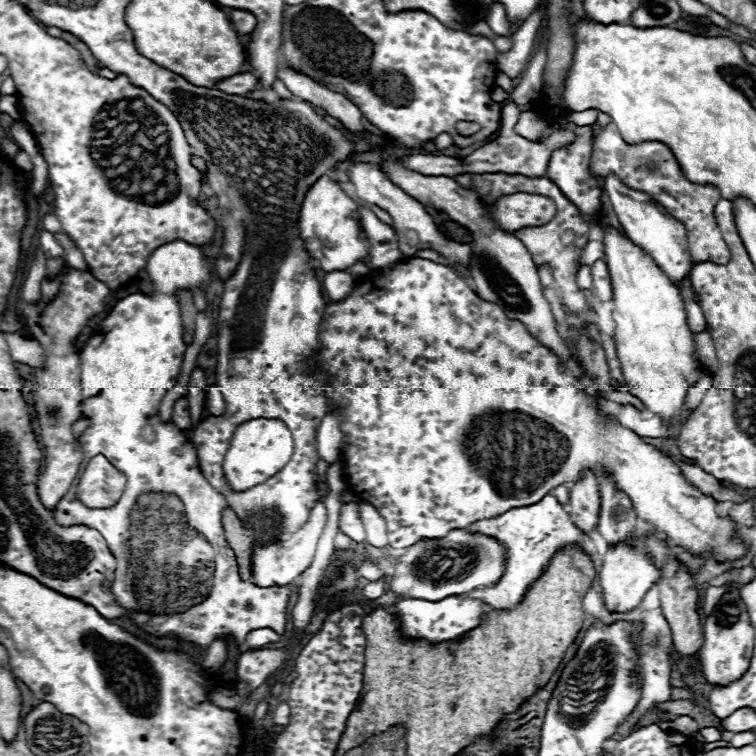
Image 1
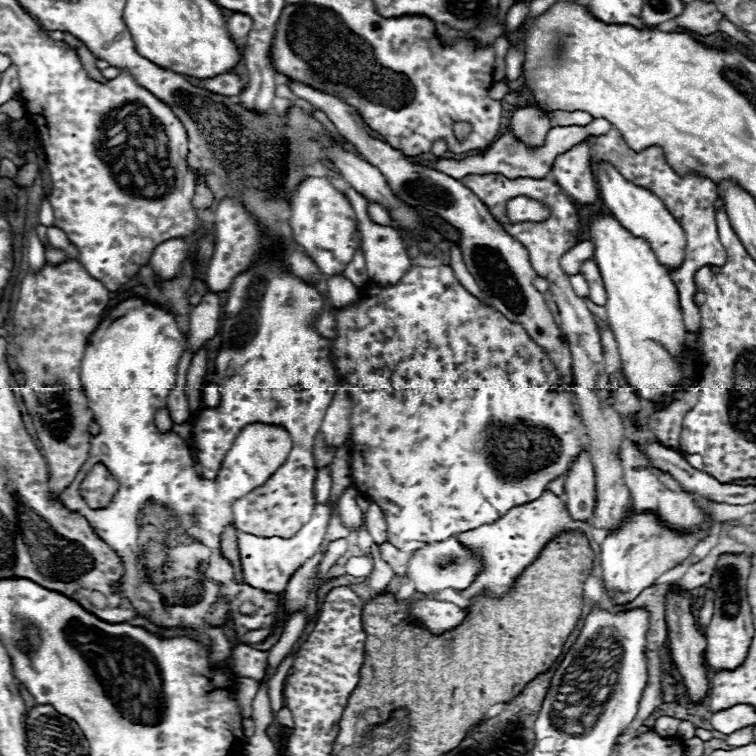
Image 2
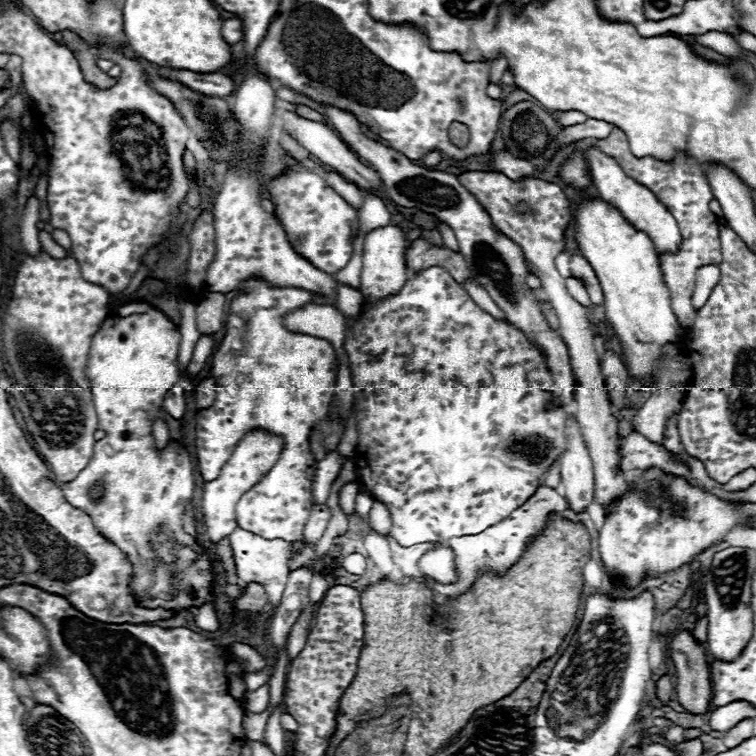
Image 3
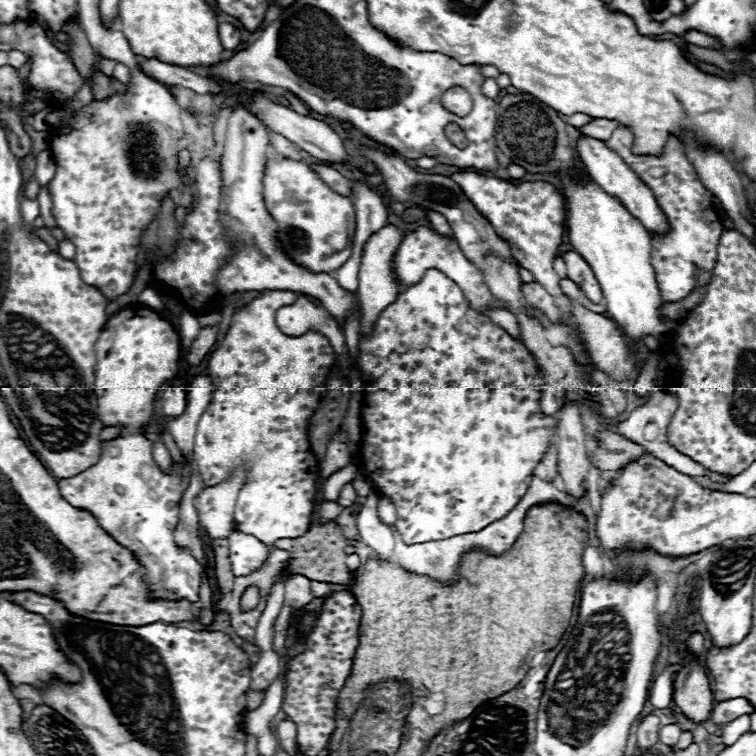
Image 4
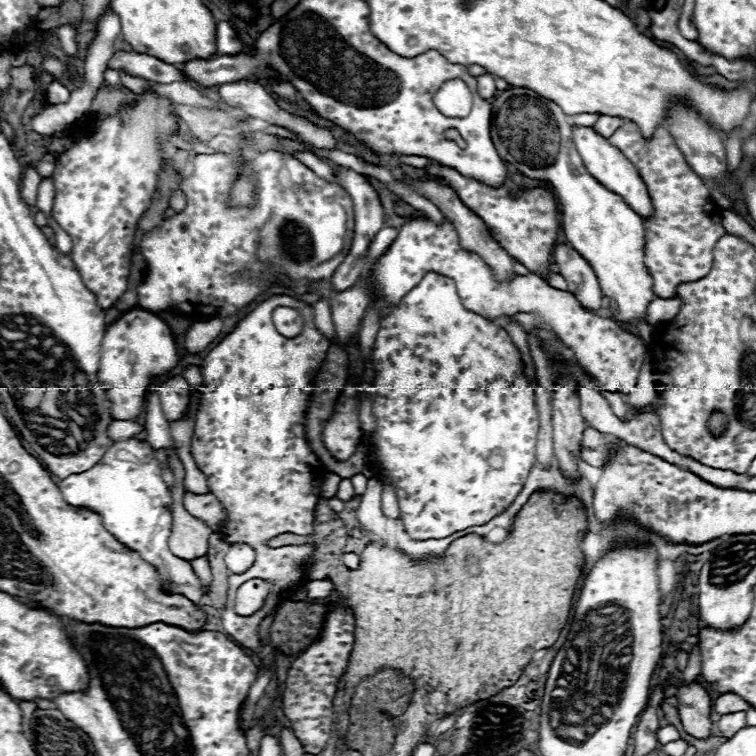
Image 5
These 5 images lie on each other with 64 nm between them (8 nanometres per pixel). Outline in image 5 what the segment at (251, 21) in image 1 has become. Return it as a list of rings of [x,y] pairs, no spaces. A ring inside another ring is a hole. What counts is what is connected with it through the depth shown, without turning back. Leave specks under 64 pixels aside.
[[[228,22],[216,24],[216,54],[222,56],[238,56],[244,52],[244,44]]]

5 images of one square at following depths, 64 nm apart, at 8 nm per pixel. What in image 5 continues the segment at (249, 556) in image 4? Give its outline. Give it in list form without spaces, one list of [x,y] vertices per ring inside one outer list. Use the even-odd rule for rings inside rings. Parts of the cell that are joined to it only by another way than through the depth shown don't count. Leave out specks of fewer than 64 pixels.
[[[246,544],[230,546],[228,554],[224,556],[224,562],[226,562],[230,572],[244,572],[244,570],[248,570],[248,566],[254,564],[254,560],[256,560],[256,554]]]

